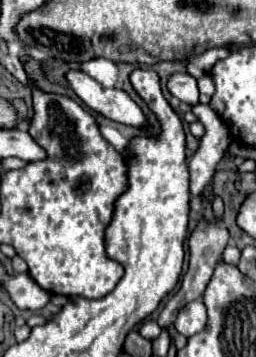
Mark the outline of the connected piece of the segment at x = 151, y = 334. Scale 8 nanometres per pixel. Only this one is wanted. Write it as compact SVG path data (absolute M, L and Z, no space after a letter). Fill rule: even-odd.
M146 321L142 327L140 327L140 335L144 337L144 339L150 339L150 341L154 341L158 335L160 335L160 327L158 327L158 323L154 323L154 321Z

